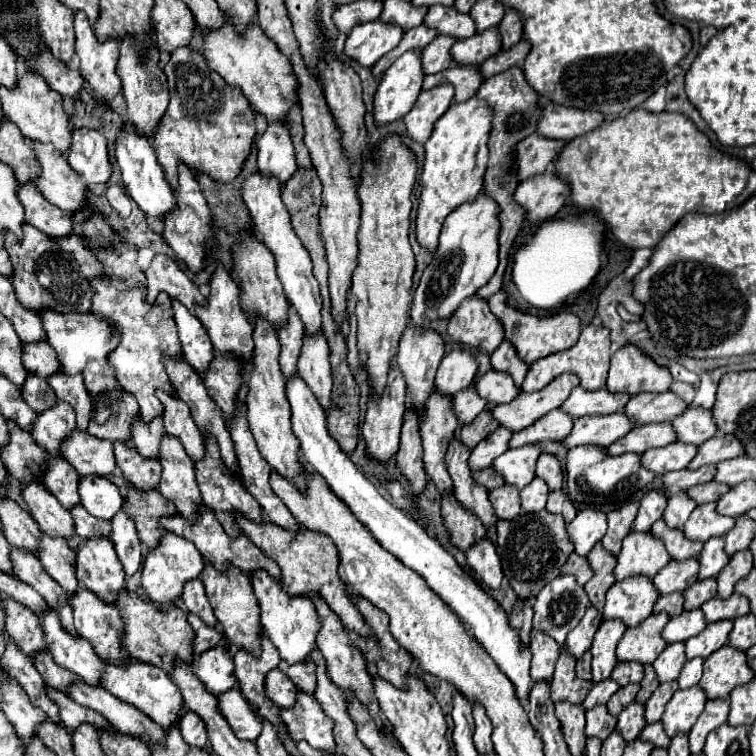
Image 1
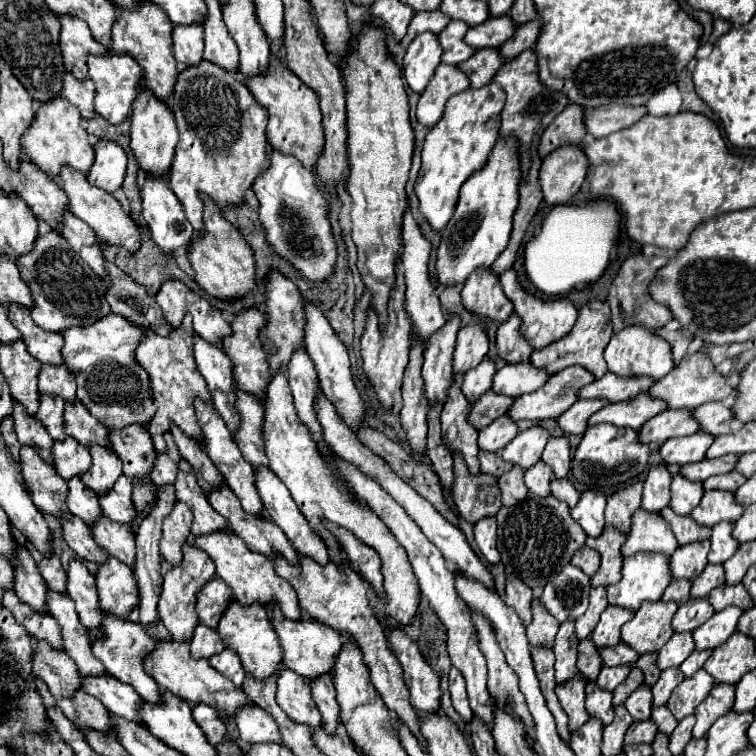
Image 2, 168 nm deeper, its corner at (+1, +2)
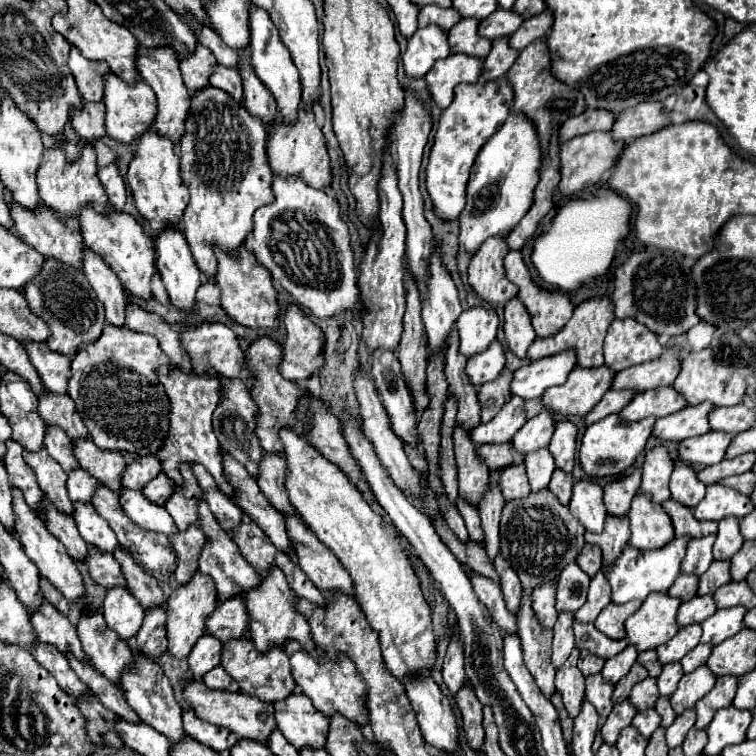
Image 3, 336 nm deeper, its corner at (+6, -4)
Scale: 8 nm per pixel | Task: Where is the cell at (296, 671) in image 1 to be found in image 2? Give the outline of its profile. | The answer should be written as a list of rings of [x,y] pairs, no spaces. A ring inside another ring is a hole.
[[[321,674],[315,680],[309,680],[311,696],[321,712],[323,718],[323,728],[333,734],[339,722],[339,704],[335,700],[335,688],[333,688],[333,676],[331,674]]]

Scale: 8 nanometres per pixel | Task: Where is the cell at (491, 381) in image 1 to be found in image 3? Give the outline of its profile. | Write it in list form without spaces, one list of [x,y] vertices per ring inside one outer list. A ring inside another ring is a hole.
[[[564,350],[554,356],[546,356],[530,362],[514,372],[512,394],[528,398],[540,398],[544,390],[556,384],[564,384],[572,368],[576,366],[574,350]]]

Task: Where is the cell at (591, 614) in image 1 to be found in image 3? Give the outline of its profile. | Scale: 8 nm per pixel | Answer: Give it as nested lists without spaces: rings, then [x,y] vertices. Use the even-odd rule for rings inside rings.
[[[598,572],[592,578],[592,582],[590,582],[586,604],[574,614],[576,620],[580,620],[580,622],[594,622],[596,616],[602,612],[602,608],[612,602],[610,594],[612,594],[610,592],[610,582],[606,580],[606,576],[602,572]]]

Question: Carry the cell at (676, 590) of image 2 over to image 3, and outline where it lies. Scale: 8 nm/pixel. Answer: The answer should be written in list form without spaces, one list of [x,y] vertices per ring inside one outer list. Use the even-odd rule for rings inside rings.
[[[680,574],[668,590],[672,596],[680,600],[690,600],[698,592],[698,576],[696,574]]]

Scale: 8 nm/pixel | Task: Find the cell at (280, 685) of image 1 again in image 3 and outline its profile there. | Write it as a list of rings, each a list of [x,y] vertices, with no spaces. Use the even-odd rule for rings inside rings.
[[[294,692],[290,698],[276,702],[278,730],[294,748],[326,748],[326,734],[330,720],[314,710],[310,698]]]

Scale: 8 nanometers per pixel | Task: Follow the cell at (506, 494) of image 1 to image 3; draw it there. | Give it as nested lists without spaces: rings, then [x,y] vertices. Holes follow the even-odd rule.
[[[518,464],[518,466],[504,468],[500,472],[500,486],[502,486],[506,500],[526,498],[532,492],[532,488],[528,484],[528,476],[526,476],[526,466]]]

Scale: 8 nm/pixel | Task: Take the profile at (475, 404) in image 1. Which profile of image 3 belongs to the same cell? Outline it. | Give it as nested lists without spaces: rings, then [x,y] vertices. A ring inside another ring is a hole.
[[[494,340],[486,350],[468,358],[466,374],[470,376],[474,386],[482,386],[482,384],[494,380],[502,372],[504,362],[506,362],[504,346],[500,344],[500,340]]]

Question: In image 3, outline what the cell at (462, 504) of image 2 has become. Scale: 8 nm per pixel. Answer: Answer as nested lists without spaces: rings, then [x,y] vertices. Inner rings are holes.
[[[462,426],[454,428],[454,452],[458,462],[458,488],[460,496],[480,502],[488,488],[488,474],[484,460],[476,454],[476,444],[470,440],[468,432]]]

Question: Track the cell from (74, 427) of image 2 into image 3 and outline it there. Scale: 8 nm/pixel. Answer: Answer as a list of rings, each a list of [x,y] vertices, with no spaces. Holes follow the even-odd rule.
[[[92,440],[88,442],[74,442],[74,454],[80,466],[90,472],[100,484],[108,486],[112,492],[122,492],[122,474],[126,470],[126,454],[104,452],[94,446]]]

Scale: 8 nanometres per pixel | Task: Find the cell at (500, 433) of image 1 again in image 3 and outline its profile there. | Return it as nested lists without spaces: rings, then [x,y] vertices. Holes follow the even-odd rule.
[[[514,396],[502,406],[502,410],[486,424],[478,424],[470,438],[476,444],[500,444],[510,442],[512,436],[518,432],[518,428],[526,422],[526,408],[524,398]]]

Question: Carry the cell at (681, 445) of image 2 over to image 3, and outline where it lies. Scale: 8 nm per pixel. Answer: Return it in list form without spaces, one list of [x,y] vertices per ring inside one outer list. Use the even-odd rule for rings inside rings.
[[[708,432],[702,436],[686,438],[680,442],[680,458],[692,466],[712,466],[724,460],[724,454],[732,442],[732,434]]]

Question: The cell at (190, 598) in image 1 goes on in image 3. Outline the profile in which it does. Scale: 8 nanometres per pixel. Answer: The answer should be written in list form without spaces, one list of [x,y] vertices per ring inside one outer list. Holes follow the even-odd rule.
[[[232,598],[226,602],[218,602],[214,614],[206,620],[206,630],[218,638],[222,644],[238,638],[250,638],[250,614],[246,612],[244,598]]]

